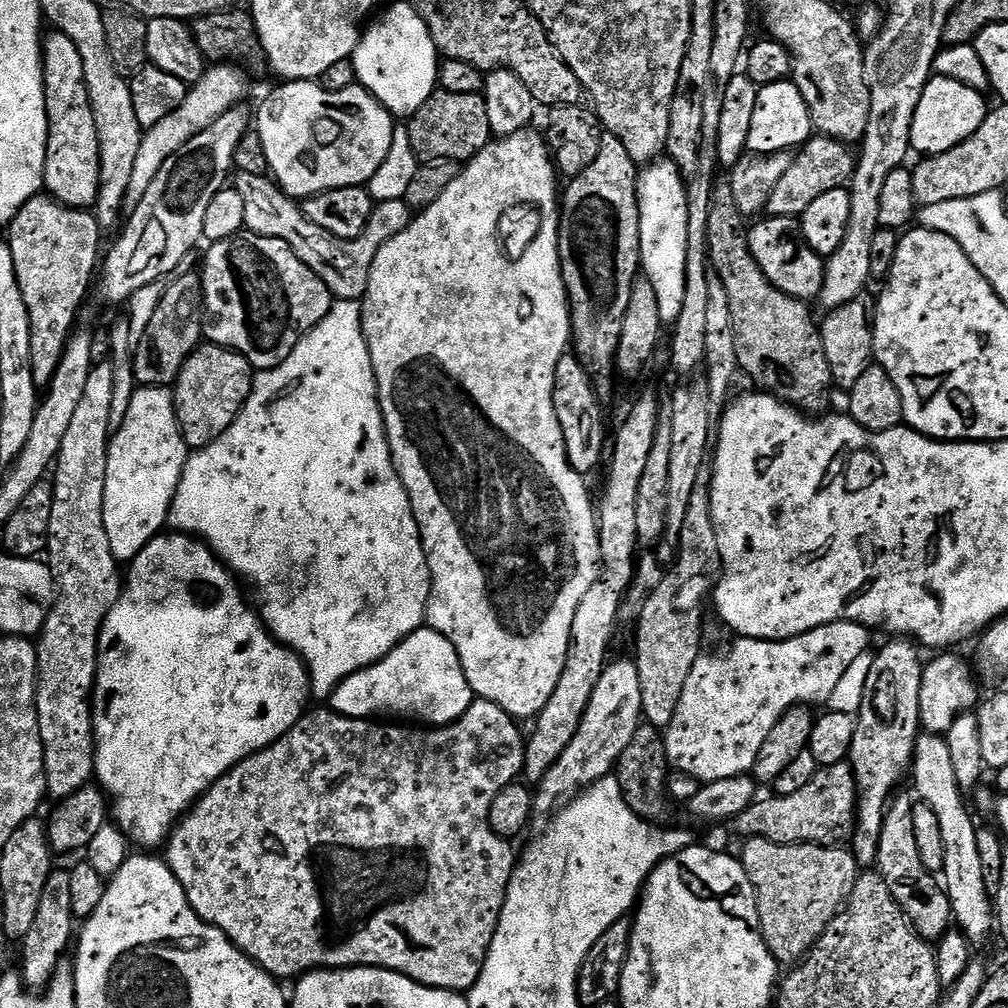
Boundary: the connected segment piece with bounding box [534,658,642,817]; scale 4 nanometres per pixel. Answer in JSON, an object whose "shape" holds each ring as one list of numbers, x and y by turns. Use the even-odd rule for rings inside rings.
{"shape":[[632,658,615,660,605,667,602,678,598,678,598,686,594,686,594,694,590,694,590,706,586,706,578,734,574,734,570,746,562,750,562,758,550,766,550,774,546,774,535,789,534,812,537,817,555,813,591,784,613,775,622,750,630,746,630,738,634,738,642,726,642,682,638,682,638,666]]}

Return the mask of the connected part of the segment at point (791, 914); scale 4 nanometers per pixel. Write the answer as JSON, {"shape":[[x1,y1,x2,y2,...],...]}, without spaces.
{"shape":[[755,838,749,839,748,844,744,848,744,856,742,855,742,863,746,874,750,878,750,882,754,886,754,894,756,895,756,905,758,906,758,918,760,919,760,933,764,935,766,946,770,950,770,954,776,960,777,965,795,966,811,952,812,947,820,941,822,934,830,926,830,922,840,912,840,909,848,903,850,894,856,885,856,877,858,875,858,865,855,856,847,847,837,846,835,848,822,848,818,844,775,844,769,840,758,840]]}

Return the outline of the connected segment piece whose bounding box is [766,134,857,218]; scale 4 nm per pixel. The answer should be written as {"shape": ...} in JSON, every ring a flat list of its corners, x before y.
{"shape":[[813,135,808,143,803,145,793,155,790,170,782,174,774,192,768,199,766,209,768,216,803,216,806,206,816,201,826,190,845,187,851,181,852,171,856,169,857,157,852,156,853,149,845,141,836,140,833,136]]}

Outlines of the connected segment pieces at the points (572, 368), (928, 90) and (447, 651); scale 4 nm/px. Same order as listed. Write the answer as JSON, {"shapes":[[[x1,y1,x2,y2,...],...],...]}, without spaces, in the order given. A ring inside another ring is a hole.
{"shapes":[[[574,354,558,358,558,370,554,370,554,414,558,414,558,426,562,426,570,466,581,474,594,471,606,454,604,416,600,413,600,403,602,400,596,385,580,359]],[[933,75,918,98,918,110,914,110,914,122,910,126,911,151,920,152,921,157,931,157,953,150,964,143,988,116,989,105,984,105,985,97,978,91,957,80]],[[421,626,377,664,343,680,332,691,330,708,340,716,355,720,399,718,420,726,443,726,460,720,473,699,474,693,470,682,466,682,458,650,433,628]]]}

